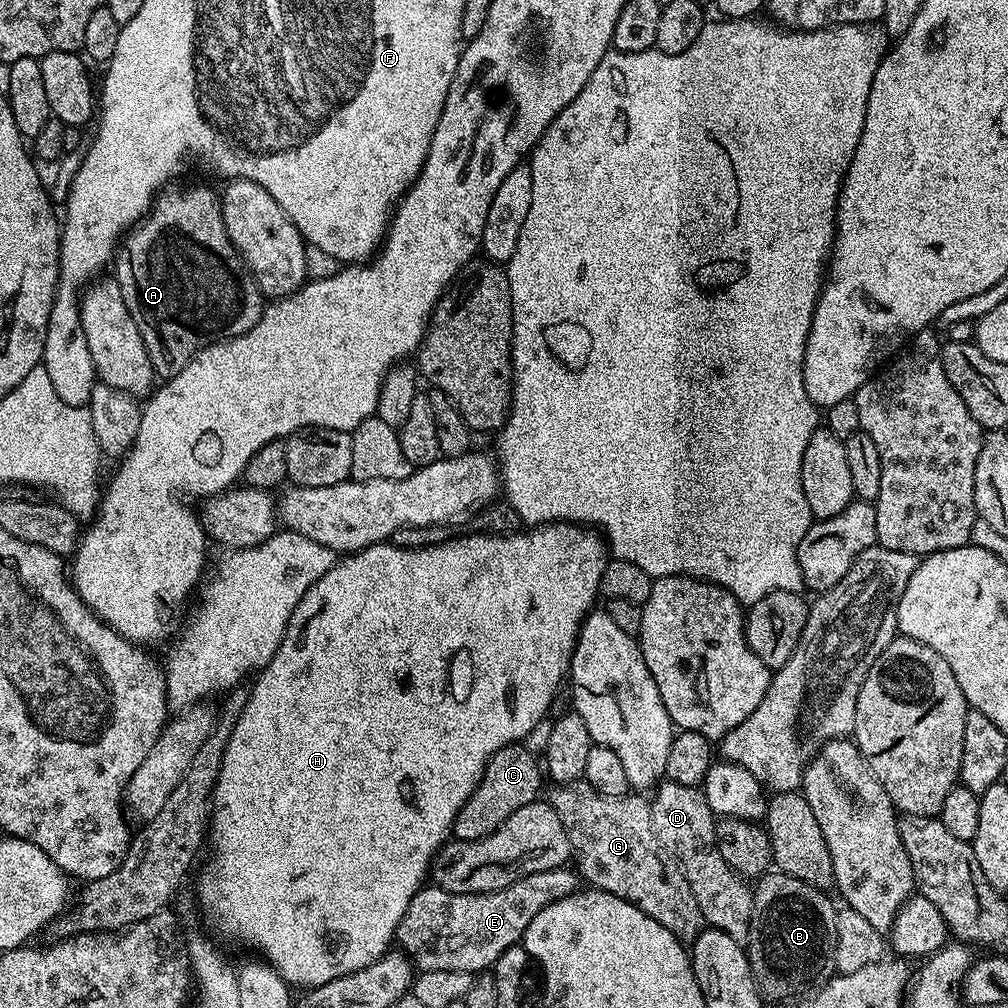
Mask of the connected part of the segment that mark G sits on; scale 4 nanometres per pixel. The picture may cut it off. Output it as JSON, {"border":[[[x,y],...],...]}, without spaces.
{"border":[[[583,778],[553,789],[550,803],[558,818],[562,818],[566,838],[570,838],[575,871],[583,879],[585,876],[591,887],[638,906],[681,941],[695,940],[706,927],[704,915],[679,863],[665,852],[654,834],[649,801],[640,794],[598,794]]]}

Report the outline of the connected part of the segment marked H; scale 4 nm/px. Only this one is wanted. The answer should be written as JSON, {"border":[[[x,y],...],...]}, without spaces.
{"border":[[[563,522],[532,526],[527,530],[510,532],[507,536],[476,530],[473,536],[456,536],[453,540],[444,538],[439,544],[431,544],[425,548],[399,548],[397,544],[381,542],[372,544],[369,548],[363,548],[360,552],[353,552],[337,559],[336,565],[330,570],[326,570],[326,574],[322,574],[322,578],[318,578],[318,582],[314,582],[314,586],[310,586],[310,590],[306,590],[302,602],[298,602],[274,658],[270,658],[267,666],[261,668],[253,679],[257,680],[253,682],[252,688],[250,687],[246,706],[232,727],[232,733],[222,758],[220,773],[216,779],[216,788],[212,792],[212,815],[210,817],[212,857],[209,858],[208,865],[201,870],[200,877],[196,880],[196,896],[200,899],[200,908],[204,911],[205,918],[212,923],[211,931],[217,937],[225,936],[228,940],[241,940],[242,943],[257,948],[261,952],[257,953],[275,968],[276,973],[289,986],[296,987],[297,984],[300,990],[311,990],[326,982],[334,982],[334,978],[342,978],[346,974],[362,970],[389,951],[393,947],[402,914],[406,914],[414,894],[425,887],[430,876],[432,859],[436,857],[436,851],[443,844],[448,843],[452,836],[454,822],[458,818],[462,806],[470,798],[470,794],[474,794],[474,790],[486,770],[488,759],[498,750],[505,748],[507,744],[518,744],[524,741],[526,734],[530,734],[530,730],[534,730],[534,726],[538,726],[538,722],[542,722],[548,716],[551,698],[562,687],[569,675],[572,651],[576,645],[582,622],[587,618],[589,612],[593,611],[595,604],[592,603],[600,596],[602,570],[608,565],[609,559],[610,553],[606,547],[606,541],[597,529]]]}

